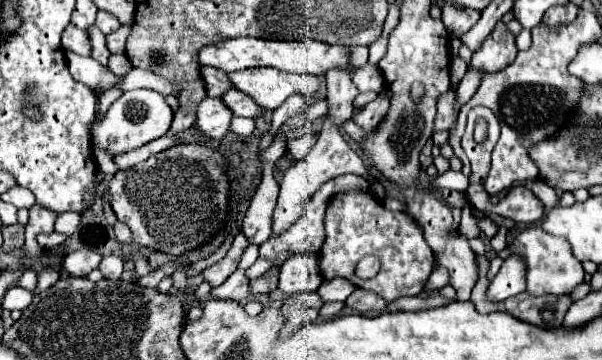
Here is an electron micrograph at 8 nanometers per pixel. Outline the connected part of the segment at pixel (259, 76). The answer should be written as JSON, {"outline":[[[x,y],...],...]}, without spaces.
{"outline":[[[272,67],[233,71],[227,77],[235,89],[243,91],[251,99],[255,99],[257,105],[271,111],[295,93],[303,93],[305,97],[317,95],[321,85],[315,75],[293,75]]]}

